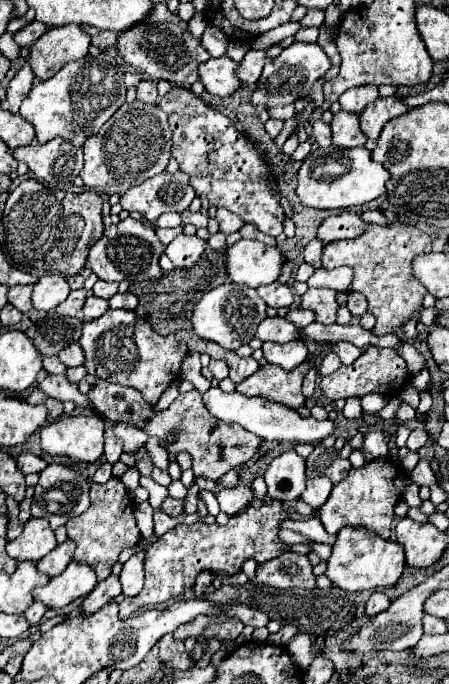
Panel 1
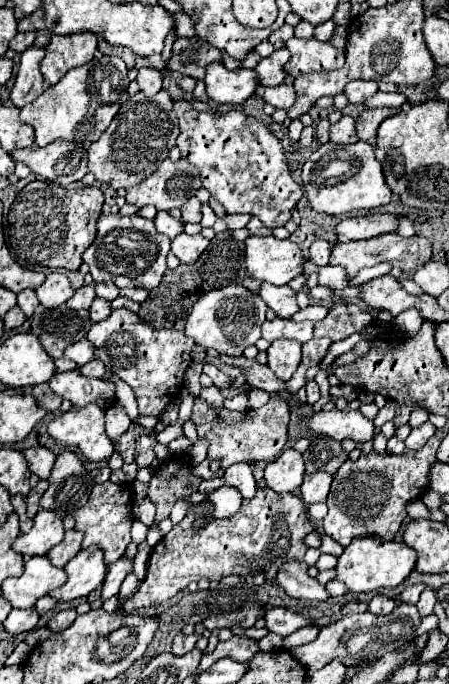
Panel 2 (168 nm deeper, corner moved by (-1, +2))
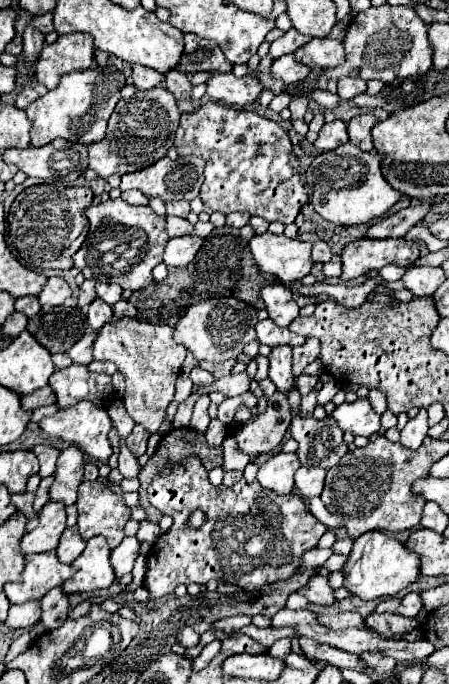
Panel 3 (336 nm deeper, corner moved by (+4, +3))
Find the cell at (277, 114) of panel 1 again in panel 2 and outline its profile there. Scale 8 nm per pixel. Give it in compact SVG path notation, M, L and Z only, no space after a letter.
M287 81L279 87L267 87L265 93L263 93L263 99L265 103L273 105L275 109L289 109L293 103L295 103L295 91L293 91L293 85Z

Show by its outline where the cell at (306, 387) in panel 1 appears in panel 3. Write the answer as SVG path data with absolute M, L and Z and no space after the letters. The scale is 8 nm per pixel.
M300 374L298 378L296 378L296 386L298 386L298 392L302 394L302 396L306 396L314 386L316 386L316 382L318 382L318 376L308 376L308 374Z

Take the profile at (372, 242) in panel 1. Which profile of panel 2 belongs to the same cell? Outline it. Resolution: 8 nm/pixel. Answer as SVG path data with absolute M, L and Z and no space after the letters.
M387 233L387 235L379 235L373 239L365 239L365 241L347 241L347 243L337 243L333 247L331 253L331 265L341 265L347 269L347 277L355 277L361 269L365 267L373 267L381 261L387 261L395 267L401 267L403 271L413 271L417 267L421 267L423 263L427 263L431 259L431 243L425 237L401 237L397 233Z

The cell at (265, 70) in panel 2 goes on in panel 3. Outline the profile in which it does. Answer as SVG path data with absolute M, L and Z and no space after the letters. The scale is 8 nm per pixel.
M292 54L274 58L274 60L272 60L272 66L270 66L270 74L272 74L274 78L284 80L286 84L294 84L294 82L298 82L298 80L304 80L306 72L310 72L310 68L306 68L306 66L300 64L300 62L296 62Z

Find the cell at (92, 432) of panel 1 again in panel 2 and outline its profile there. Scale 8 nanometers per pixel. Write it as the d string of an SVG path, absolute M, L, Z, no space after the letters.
M89 403L89 405L81 407L81 409L73 407L67 413L61 413L59 417L55 417L49 423L49 435L61 445L79 447L79 451L89 461L103 461L103 459L109 459L113 455L113 443L105 433L105 411L95 403Z

